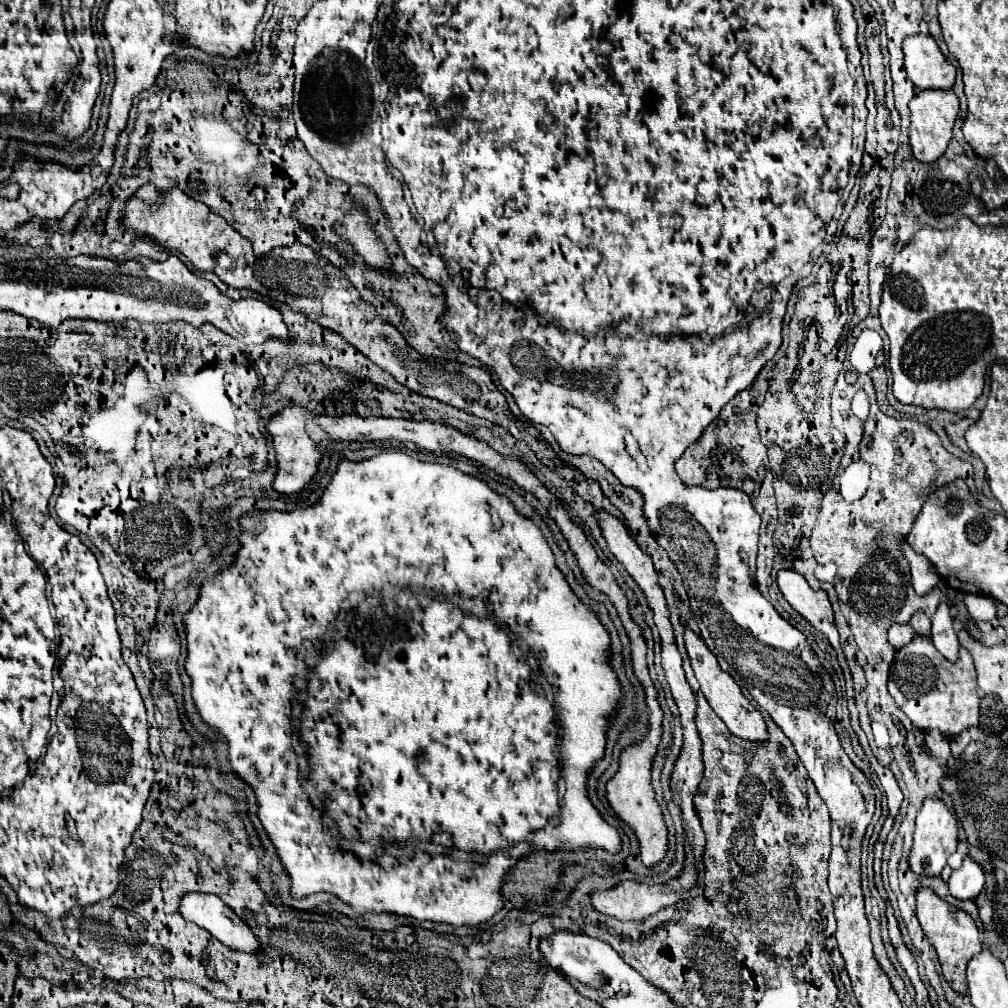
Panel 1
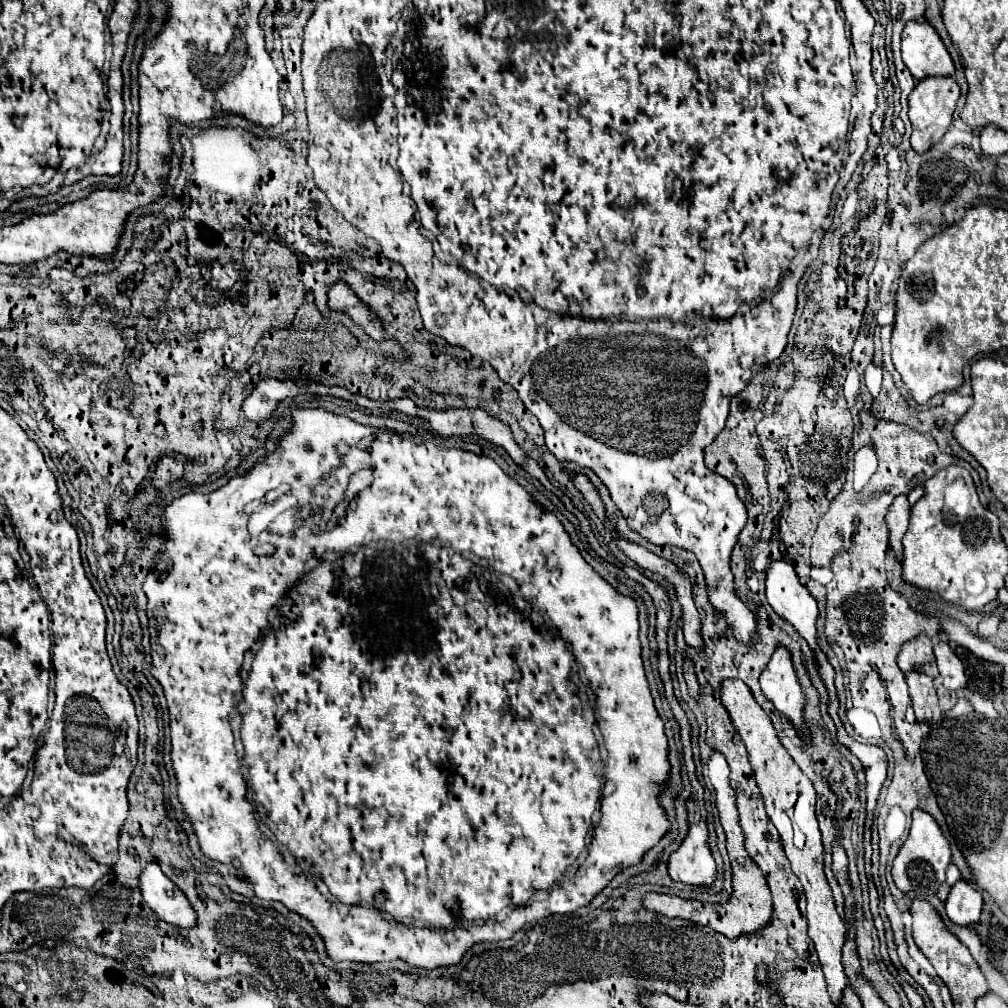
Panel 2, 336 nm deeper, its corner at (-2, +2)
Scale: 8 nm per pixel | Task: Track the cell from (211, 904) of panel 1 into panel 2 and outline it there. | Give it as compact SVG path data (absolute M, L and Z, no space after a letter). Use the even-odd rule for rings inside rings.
M147 865L139 875L141 893L145 903L167 923L183 929L193 929L197 925L197 913L189 905L185 893L163 875L159 865Z

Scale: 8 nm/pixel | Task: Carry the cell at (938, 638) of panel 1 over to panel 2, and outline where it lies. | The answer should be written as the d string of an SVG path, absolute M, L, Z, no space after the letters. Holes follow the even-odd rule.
M939 641L939 643L935 643L935 657L937 657L939 673L943 677L943 685L951 691L965 689L965 685L967 685L965 669L963 669L961 659L955 655L955 651L947 643Z

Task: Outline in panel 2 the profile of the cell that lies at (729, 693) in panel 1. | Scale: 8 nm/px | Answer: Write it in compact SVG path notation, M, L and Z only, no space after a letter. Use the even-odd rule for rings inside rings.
M739 679L723 681L721 703L727 709L735 731L739 733L739 737L743 739L743 743L747 747L749 763L755 771L755 779L757 779L757 785L763 795L765 811L781 835L781 843L783 843L783 849L791 863L793 873L803 883L805 897L807 897L809 937L811 937L811 941L817 949L819 961L823 965L823 973L827 979L831 999L835 1003L839 1003L841 991L847 985L847 977L845 977L845 971L841 965L841 949L845 943L847 925L841 921L841 917L835 909L835 901L831 897L831 889L829 889L825 873L823 873L823 845L821 845L821 833L819 833L817 819L815 819L815 799L817 799L815 789L813 789L811 781L803 775L803 771L795 765L795 761L791 759L787 749L781 745L781 741L777 739L771 719L759 707L755 697L751 695L751 689L747 689L747 685L743 681L739 681Z

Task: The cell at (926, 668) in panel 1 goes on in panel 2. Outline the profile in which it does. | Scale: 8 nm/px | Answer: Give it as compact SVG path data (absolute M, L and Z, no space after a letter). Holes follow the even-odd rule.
M911 671L907 675L907 685L909 685L909 695L911 695L917 721L929 721L933 717L935 707L939 705L933 677L927 673Z

